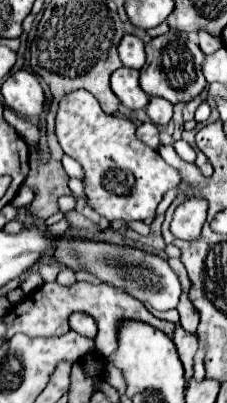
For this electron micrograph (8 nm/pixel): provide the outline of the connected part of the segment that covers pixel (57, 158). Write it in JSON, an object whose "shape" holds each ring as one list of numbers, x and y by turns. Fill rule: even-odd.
{"shape":[[51,120,47,126,47,142,49,142,49,150,51,150,49,162,39,172,31,170,31,174,25,180,25,186,29,186,35,194,35,198,29,206,29,212,41,220,47,220,55,212,59,212,59,204,57,204,59,196,71,194,71,190,67,186,69,176,65,174,65,170,61,166,61,146,57,142,55,124]]}

